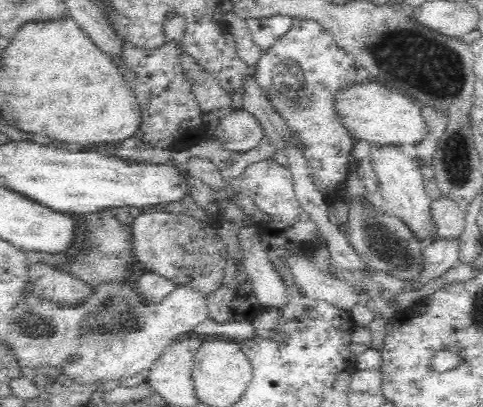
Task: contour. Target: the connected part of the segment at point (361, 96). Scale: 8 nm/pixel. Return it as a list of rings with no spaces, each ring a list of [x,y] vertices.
[[[374,79],[363,83],[352,83],[340,87],[332,95],[332,108],[340,124],[352,137],[367,141],[370,145],[405,145],[418,143],[427,135],[427,126],[421,116],[421,109],[410,97],[389,90]]]

